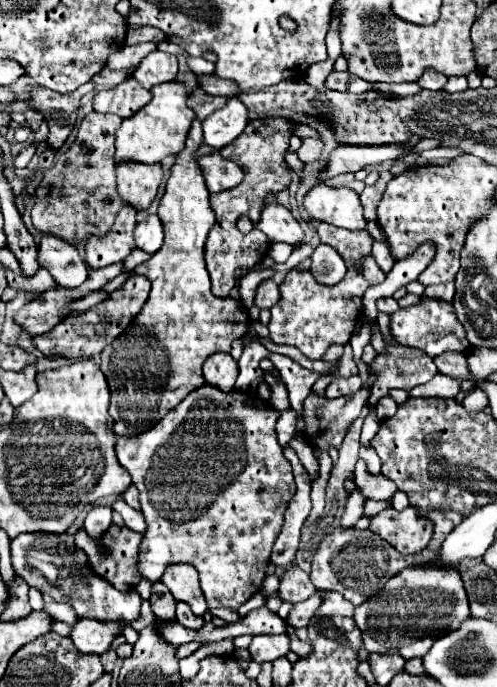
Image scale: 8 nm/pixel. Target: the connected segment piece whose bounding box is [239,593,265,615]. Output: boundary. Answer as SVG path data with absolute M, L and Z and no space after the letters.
M259 593L259 595L253 595L247 603L243 603L241 607L239 607L239 615L247 615L249 611L253 611L253 609L257 609L257 607L261 607L265 603L265 597Z

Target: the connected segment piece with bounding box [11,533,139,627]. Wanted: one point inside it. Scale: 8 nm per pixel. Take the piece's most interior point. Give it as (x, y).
(52, 564)

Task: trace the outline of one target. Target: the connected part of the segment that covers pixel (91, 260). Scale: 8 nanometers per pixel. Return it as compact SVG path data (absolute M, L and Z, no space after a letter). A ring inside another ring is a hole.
M121 209L115 225L111 227L111 231L107 235L101 237L89 237L85 243L85 251L87 251L87 265L89 267L107 267L111 263L123 261L131 251L136 247L135 239L133 239L133 229L131 233L127 233L125 237L121 237L121 229L125 229L125 211ZM119 229L119 231L117 231ZM118 250L118 251L117 251Z

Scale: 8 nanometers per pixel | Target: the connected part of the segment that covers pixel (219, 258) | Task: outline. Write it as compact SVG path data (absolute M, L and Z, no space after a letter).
M281 117L255 119L255 121L247 123L247 127L239 135L239 139L235 139L233 143L229 143L227 147L223 147L219 151L225 159L235 161L243 169L245 179L233 189L211 195L211 209L215 211L217 221L211 227L207 243L205 243L205 263L207 263L207 271L211 275L211 291L217 297L227 297L231 293L231 289L235 285L235 271L239 267L251 267L251 265L261 263L267 255L265 251L269 251L269 247L271 247L269 239L259 229L253 229L251 233L237 231L237 219L241 215L247 215L251 219L251 223L255 225L259 221L265 197L269 193L277 193L277 191L289 187L291 177L285 167L285 151L289 147L289 137L291 137L289 121L285 121Z

